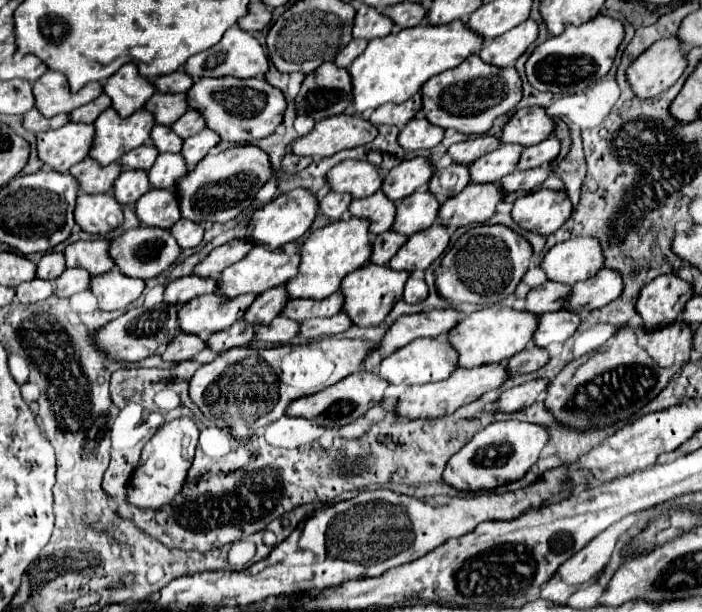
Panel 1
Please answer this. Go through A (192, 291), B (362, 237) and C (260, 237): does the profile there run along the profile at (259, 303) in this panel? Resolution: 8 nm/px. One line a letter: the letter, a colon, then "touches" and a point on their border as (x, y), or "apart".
A: apart
B: touches (286, 292)
C: apart

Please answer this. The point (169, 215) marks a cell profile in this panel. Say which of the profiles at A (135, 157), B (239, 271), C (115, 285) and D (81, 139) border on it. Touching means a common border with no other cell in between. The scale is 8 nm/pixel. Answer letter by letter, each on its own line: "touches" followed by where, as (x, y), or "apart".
A: apart
B: apart
C: apart
D: apart

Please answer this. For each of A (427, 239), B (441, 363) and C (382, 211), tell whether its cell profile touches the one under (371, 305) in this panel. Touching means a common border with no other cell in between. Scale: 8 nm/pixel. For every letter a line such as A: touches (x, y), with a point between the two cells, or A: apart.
A: touches (397, 270)
B: apart
C: apart

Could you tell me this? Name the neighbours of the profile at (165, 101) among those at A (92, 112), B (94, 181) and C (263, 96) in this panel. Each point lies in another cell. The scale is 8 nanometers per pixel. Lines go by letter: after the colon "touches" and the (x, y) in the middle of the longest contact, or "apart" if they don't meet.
A: apart
B: apart
C: touches (185, 101)

